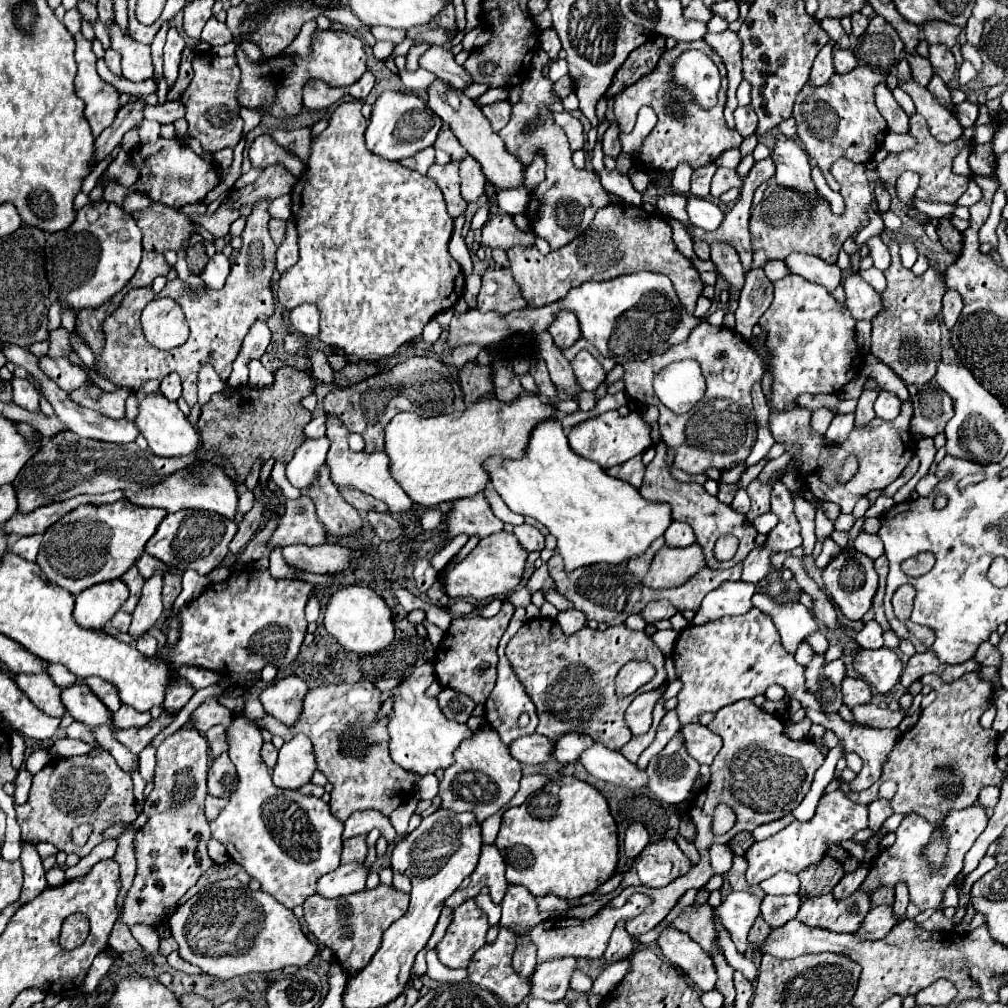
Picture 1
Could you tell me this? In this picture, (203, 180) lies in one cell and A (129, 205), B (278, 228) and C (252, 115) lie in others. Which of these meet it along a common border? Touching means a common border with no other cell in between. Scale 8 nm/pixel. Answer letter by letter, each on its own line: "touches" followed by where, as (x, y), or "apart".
A: touches (140, 193)
B: apart
C: apart

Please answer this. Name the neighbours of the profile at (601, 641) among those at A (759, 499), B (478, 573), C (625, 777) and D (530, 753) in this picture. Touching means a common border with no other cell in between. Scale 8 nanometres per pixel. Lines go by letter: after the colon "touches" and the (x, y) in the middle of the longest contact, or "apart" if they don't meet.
A: apart
B: apart
C: touches (606, 746)
D: touches (546, 736)

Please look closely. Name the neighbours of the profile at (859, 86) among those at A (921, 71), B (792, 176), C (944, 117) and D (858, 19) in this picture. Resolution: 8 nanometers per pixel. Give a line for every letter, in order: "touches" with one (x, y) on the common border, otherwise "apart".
A: apart
B: touches (805, 150)
C: apart
D: apart

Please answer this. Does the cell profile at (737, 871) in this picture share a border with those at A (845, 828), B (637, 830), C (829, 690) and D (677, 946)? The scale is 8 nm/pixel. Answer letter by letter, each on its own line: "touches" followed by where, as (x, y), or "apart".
A: touches (745, 873)
B: apart
C: apart
D: apart

